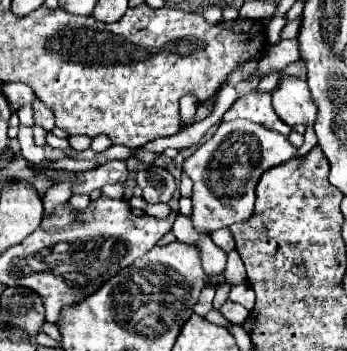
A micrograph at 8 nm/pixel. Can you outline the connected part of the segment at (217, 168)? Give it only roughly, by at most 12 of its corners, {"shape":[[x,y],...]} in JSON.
{"shape":[[249,120],[223,122],[183,162],[193,226],[253,214],[261,174],[295,148]]}

